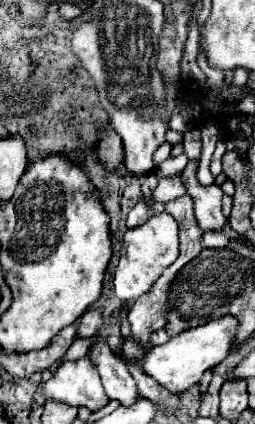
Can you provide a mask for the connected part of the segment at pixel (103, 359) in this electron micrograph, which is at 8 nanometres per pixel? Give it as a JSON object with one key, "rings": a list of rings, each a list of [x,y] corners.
{"rings":[[[103,339],[93,341],[93,349],[89,357],[99,369],[99,375],[109,399],[119,401],[121,405],[133,405],[139,399],[135,379],[127,371],[125,363],[115,353],[109,351],[109,345]]]}

